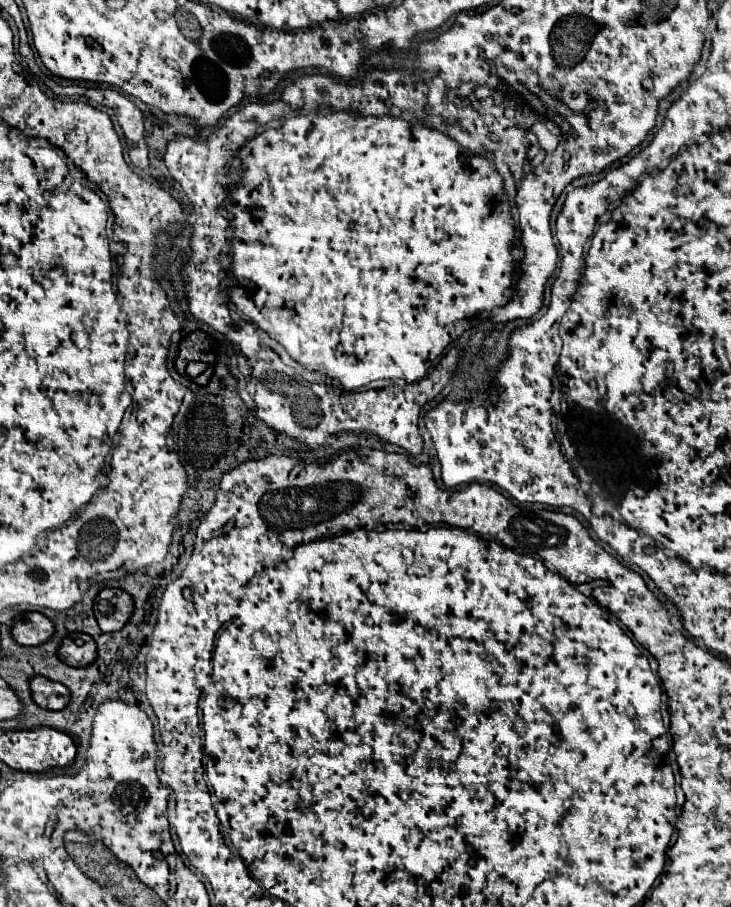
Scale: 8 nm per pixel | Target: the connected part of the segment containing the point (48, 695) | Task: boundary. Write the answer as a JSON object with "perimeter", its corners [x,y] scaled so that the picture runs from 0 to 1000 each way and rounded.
{"perimeter":[[[48,745],[42,750],[45,772],[64,783],[86,783],[97,774],[97,763],[83,752],[64,750],[59,745]]]}

